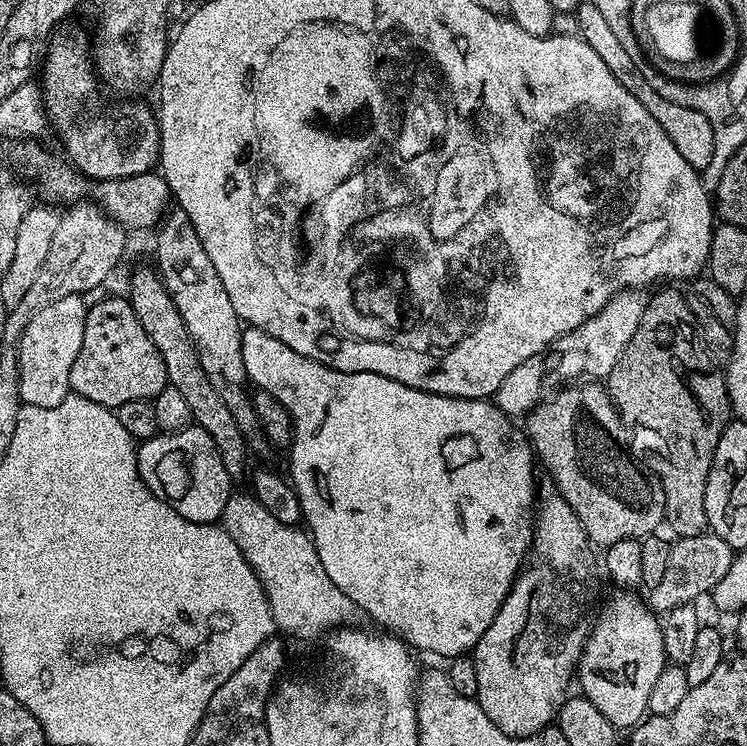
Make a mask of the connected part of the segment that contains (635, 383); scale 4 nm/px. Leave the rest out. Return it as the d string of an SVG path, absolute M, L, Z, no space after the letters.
M660 292L652 301L648 300L644 305L644 313L641 321L638 322L638 328L630 342L626 343L626 348L622 350L621 357L615 362L613 369L610 370L606 379L608 396L613 404L616 405L617 412L620 413L621 421L625 425L632 427L632 444L630 443L630 452L633 457L640 458L644 455L648 459L650 467L656 471L655 479L658 481L658 487L664 491L664 515L666 517L667 527L672 527L676 531L677 537L702 535L708 528L708 519L706 518L706 478L710 474L710 466L714 462L714 450L722 438L725 428L730 423L730 405L728 403L728 385L723 371L714 363L711 356L704 350L704 345L698 339L698 332L693 327L694 321L692 312L688 309L687 299L676 292Z

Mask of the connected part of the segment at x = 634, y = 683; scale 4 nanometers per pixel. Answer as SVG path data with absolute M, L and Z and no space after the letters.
M632 594L622 595L626 596L610 601L604 613L597 620L595 617L578 665L579 691L606 714L617 730L632 728L645 719L650 689L666 663L661 621L656 621L657 617Z

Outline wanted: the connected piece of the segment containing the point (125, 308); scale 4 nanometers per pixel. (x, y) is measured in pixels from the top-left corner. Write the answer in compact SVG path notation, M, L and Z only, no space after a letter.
M112 296L88 308L82 350L70 370L70 382L75 395L113 410L134 398L152 400L168 384L166 366L127 299Z

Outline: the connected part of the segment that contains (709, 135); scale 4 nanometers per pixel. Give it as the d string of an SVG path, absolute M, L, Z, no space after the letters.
M581 3L574 13L574 19L576 19L577 26L580 27L578 29L580 39L587 42L590 50L594 50L594 54L598 54L598 58L602 58L602 62L606 62L606 70L610 70L610 74L614 74L614 78L618 78L618 82L622 86L626 86L626 90L630 90L630 94L634 94L634 98L638 98L638 102L642 102L642 106L646 106L650 118L654 118L654 122L658 122L658 126L662 126L666 138L670 138L670 142L674 142L674 150L678 150L678 154L682 154L682 158L686 158L686 162L690 162L692 168L711 169L714 158L714 130L710 126L706 114L702 114L690 106L677 106L674 102L666 102L666 98L662 98L662 94L654 91L646 82L642 71L634 66L633 59L621 47L617 36L610 30L609 24L602 18L601 11L594 3Z

